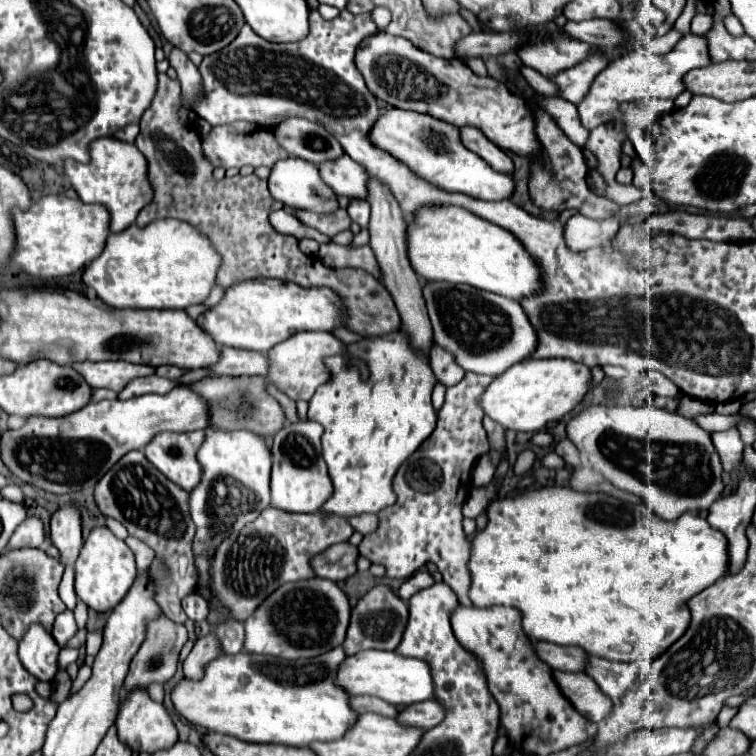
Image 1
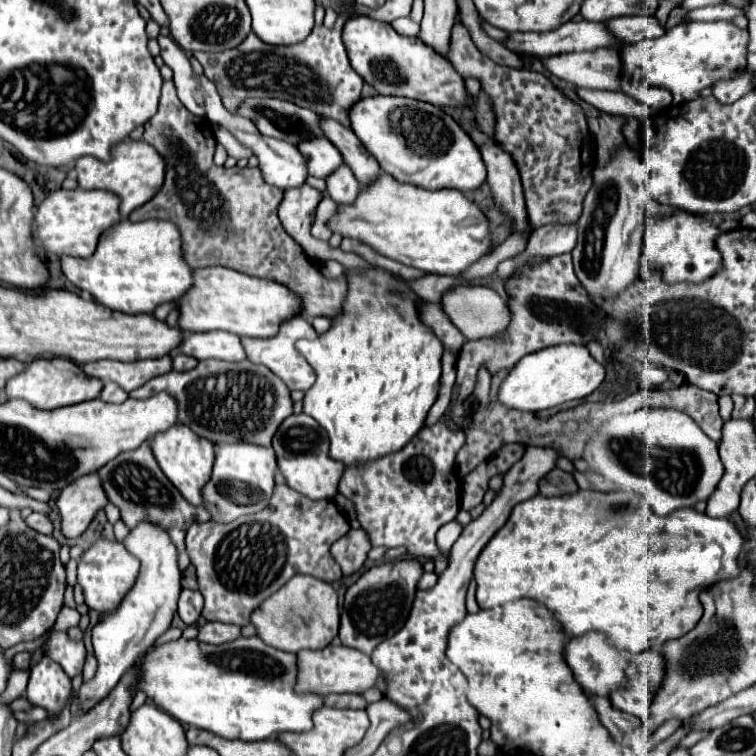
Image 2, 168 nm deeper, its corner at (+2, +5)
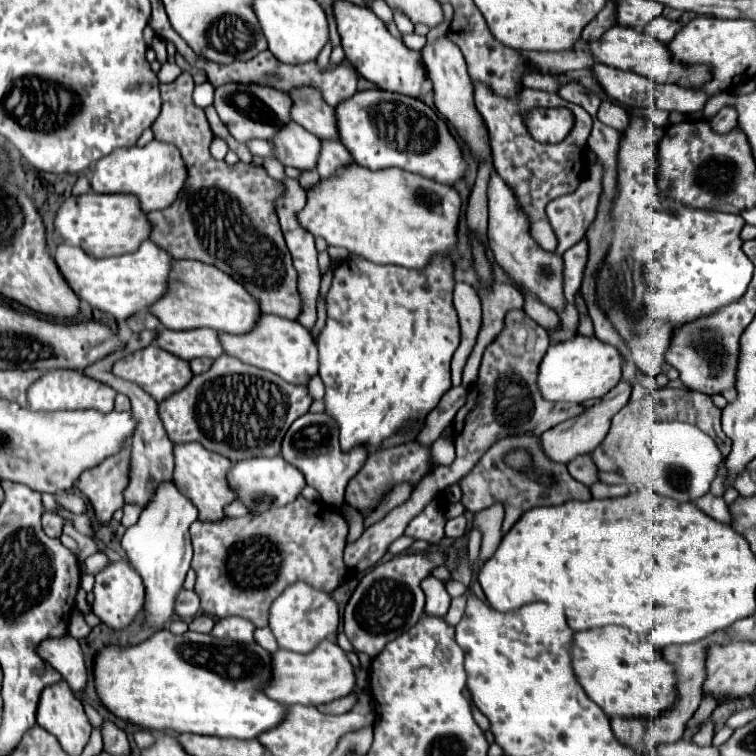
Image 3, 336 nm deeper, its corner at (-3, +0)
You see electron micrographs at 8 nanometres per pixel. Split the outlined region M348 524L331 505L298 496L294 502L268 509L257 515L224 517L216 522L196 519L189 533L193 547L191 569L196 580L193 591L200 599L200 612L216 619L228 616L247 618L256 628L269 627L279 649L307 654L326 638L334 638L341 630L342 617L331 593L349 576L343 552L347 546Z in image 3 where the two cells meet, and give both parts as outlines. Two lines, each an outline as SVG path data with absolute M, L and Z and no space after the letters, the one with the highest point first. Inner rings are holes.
M302 495L294 502L257 515L224 517L224 520L216 522L201 522L196 519L190 525L189 533L193 547L191 569L196 575L193 591L200 599L200 612L216 619L240 616L247 618L257 629L265 628L269 627L271 604L288 586L305 582L315 590L332 593L349 576L343 561L348 532L345 518L335 512L331 505L325 505L322 501L310 502Z
M305 582L288 586L288 589L274 600L269 611L269 628L278 641L279 649L299 654L310 653L326 638L334 638L341 626L339 607L331 593L315 590Z

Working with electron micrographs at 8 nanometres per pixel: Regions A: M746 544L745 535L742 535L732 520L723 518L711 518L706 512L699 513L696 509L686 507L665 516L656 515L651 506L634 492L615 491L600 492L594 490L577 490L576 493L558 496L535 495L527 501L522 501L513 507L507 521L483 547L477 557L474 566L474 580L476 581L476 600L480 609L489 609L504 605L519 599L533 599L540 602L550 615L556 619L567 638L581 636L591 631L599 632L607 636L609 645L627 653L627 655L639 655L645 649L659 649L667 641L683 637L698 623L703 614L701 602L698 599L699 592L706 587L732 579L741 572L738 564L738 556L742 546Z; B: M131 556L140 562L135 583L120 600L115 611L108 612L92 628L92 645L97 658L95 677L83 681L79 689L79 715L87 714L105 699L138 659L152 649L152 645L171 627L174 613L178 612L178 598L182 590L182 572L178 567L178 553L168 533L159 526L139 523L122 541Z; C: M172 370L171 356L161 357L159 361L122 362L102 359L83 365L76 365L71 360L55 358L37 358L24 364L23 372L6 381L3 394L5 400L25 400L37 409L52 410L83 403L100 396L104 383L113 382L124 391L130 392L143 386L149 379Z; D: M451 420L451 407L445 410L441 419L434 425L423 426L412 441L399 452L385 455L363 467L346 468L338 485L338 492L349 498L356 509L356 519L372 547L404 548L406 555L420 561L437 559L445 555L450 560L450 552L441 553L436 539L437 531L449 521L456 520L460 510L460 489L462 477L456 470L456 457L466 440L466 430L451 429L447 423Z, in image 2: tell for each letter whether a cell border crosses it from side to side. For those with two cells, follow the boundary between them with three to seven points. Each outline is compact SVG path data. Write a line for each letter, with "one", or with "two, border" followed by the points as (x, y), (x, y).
A: one
B: one
C: two, border (81, 366), (86, 374), (95, 376), (103, 384)
D: one

